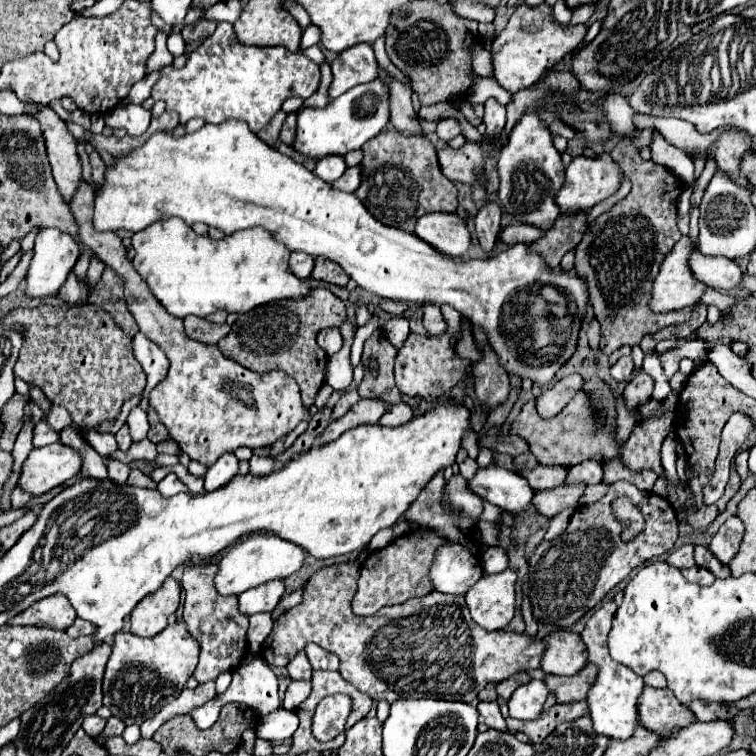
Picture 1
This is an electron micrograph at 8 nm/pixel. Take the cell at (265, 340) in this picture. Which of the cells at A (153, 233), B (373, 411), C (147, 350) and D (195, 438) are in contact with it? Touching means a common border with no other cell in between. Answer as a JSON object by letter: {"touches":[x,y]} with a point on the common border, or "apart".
{"A":{"touches":[276,300]},"B":"apart","C":"apart","D":{"touches":[265,373]}}

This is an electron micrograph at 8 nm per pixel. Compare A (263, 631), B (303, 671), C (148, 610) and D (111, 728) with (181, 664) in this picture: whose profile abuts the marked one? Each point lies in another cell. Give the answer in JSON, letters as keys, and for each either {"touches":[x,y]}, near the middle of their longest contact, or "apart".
{"A":"apart","B":"apart","C":{"touches":[154,634]},"D":{"touches":[120,719]}}

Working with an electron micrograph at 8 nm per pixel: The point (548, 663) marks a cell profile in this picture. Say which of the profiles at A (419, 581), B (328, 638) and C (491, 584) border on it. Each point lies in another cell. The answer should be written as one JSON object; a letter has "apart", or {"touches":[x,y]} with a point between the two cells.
{"A":"apart","B":{"touches":[542,652]},"C":"apart"}

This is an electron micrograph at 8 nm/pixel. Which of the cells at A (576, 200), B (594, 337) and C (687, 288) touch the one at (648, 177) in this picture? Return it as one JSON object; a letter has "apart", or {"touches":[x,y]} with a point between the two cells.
{"A":{"touches":[618,163]},"B":{"touches":[601,331]},"C":{"touches":[653,283]}}

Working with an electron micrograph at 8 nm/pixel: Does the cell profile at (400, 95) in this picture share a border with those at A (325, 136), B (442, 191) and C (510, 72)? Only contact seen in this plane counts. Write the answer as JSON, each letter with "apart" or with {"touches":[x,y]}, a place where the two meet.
{"A":{"touches":[389,99]},"B":{"touches":[396,129]},"C":"apart"}

